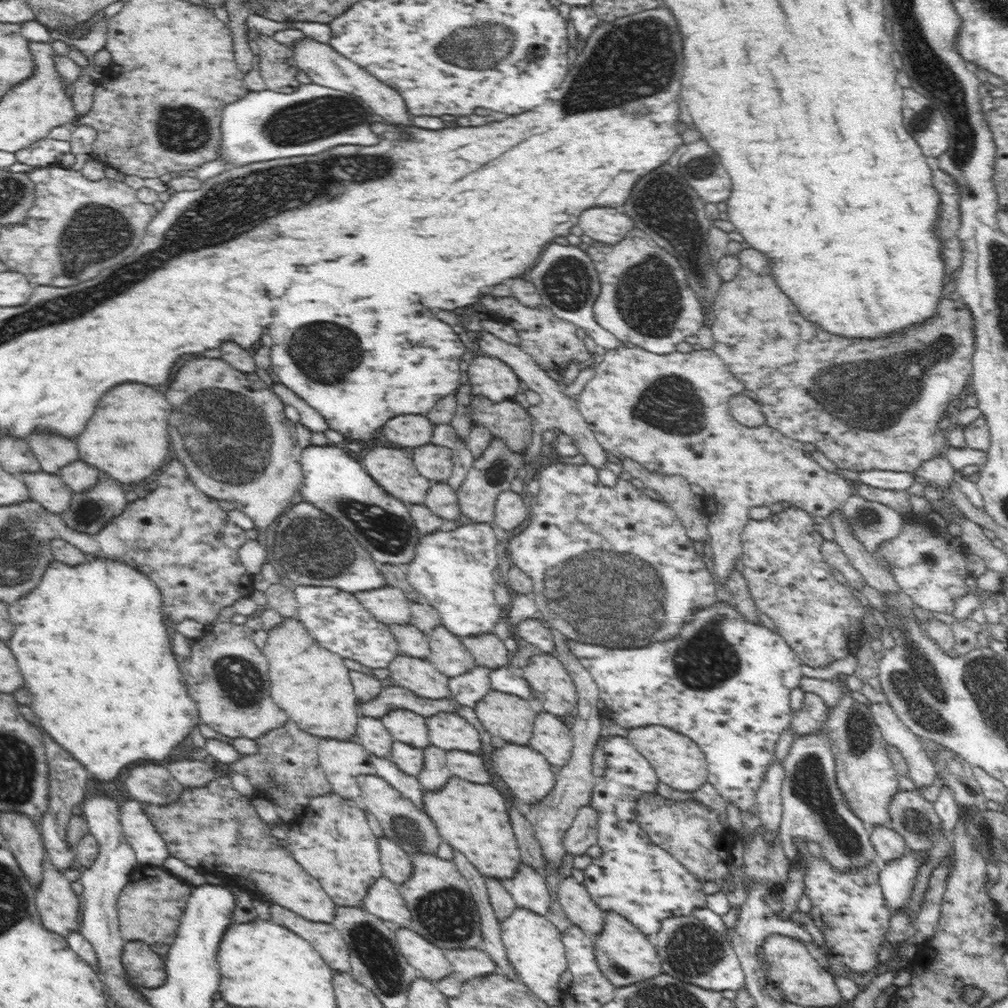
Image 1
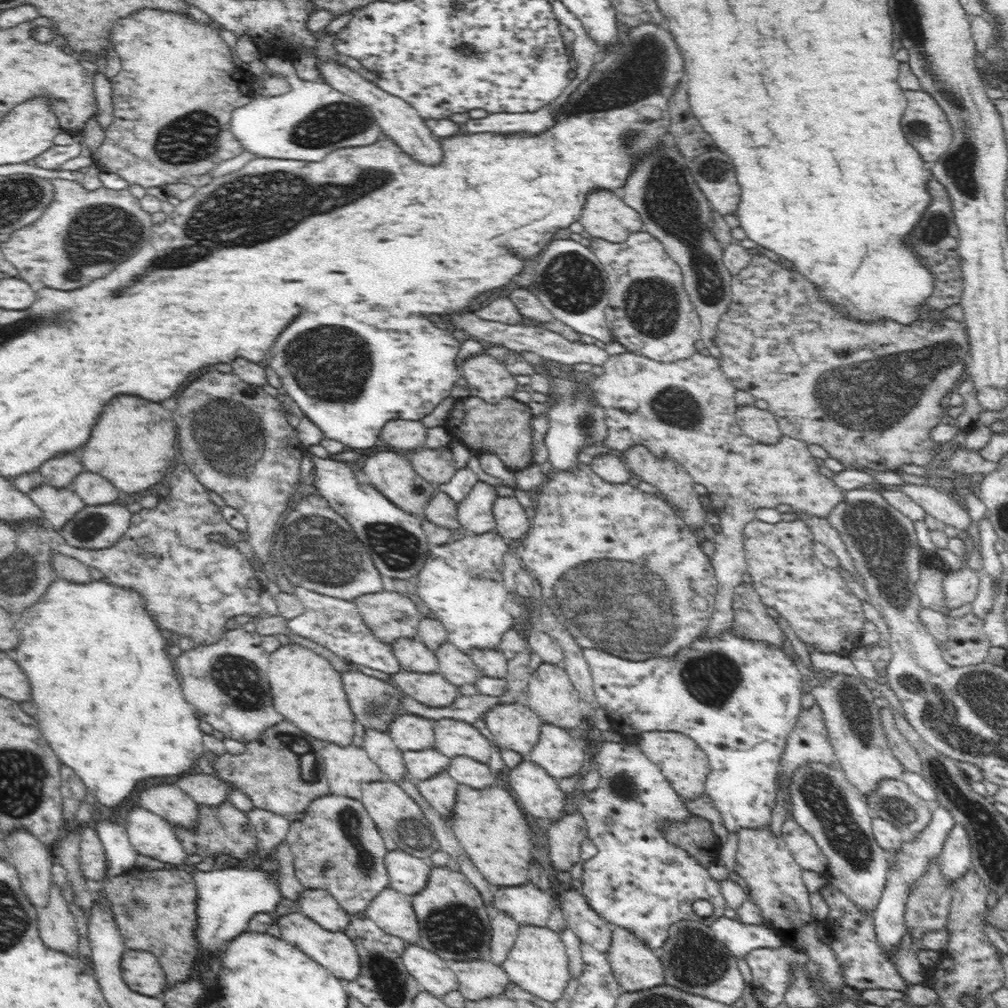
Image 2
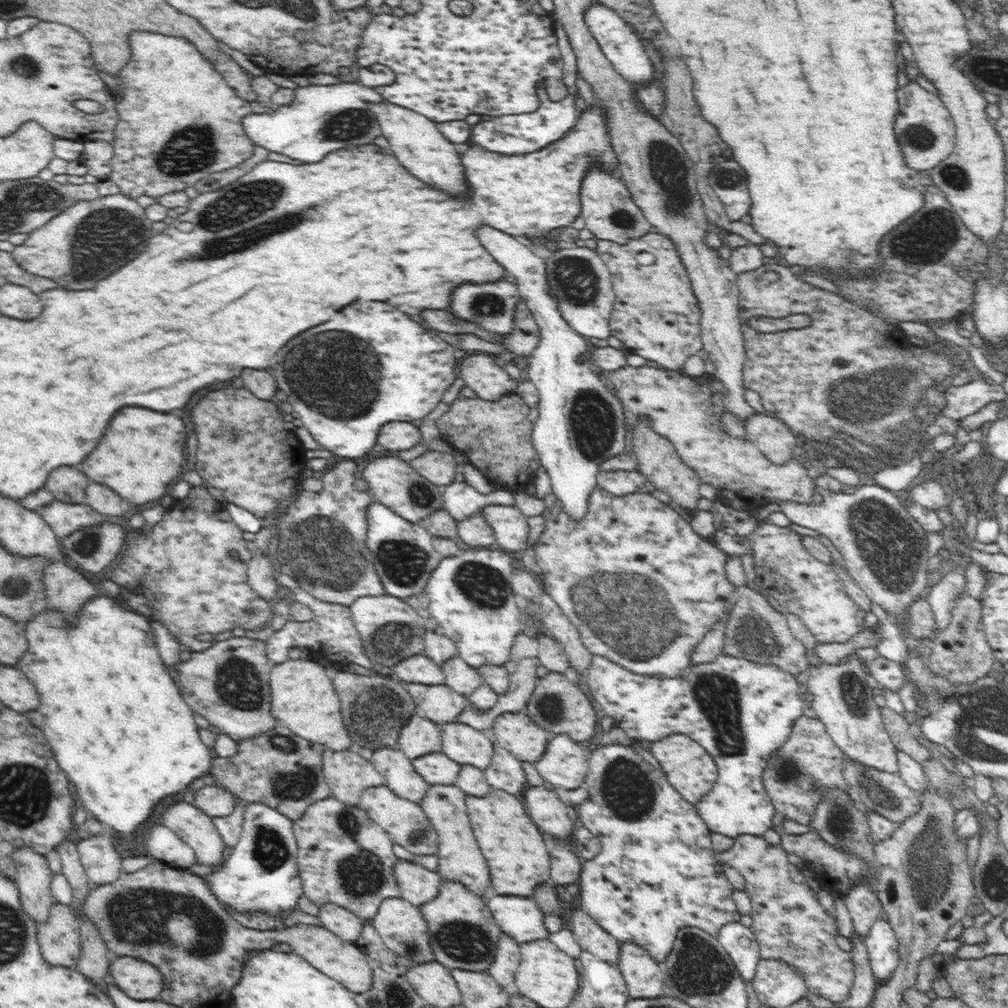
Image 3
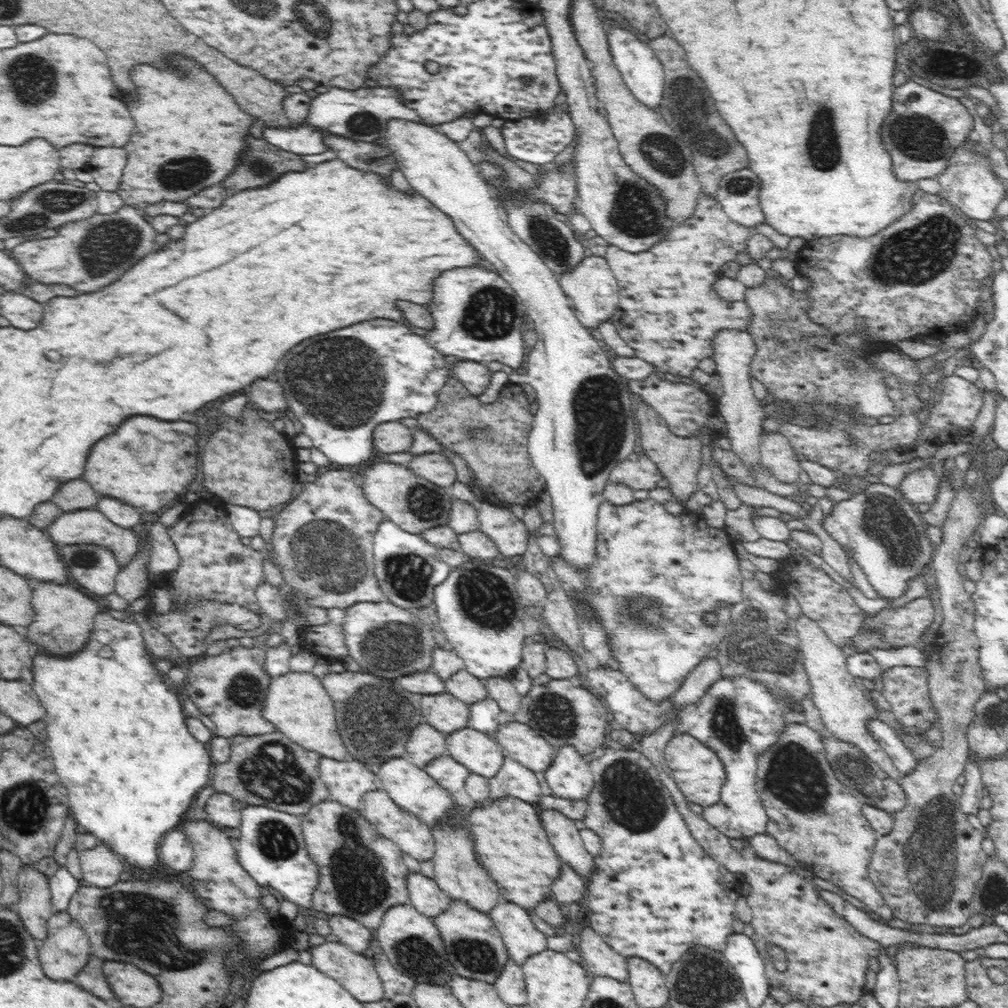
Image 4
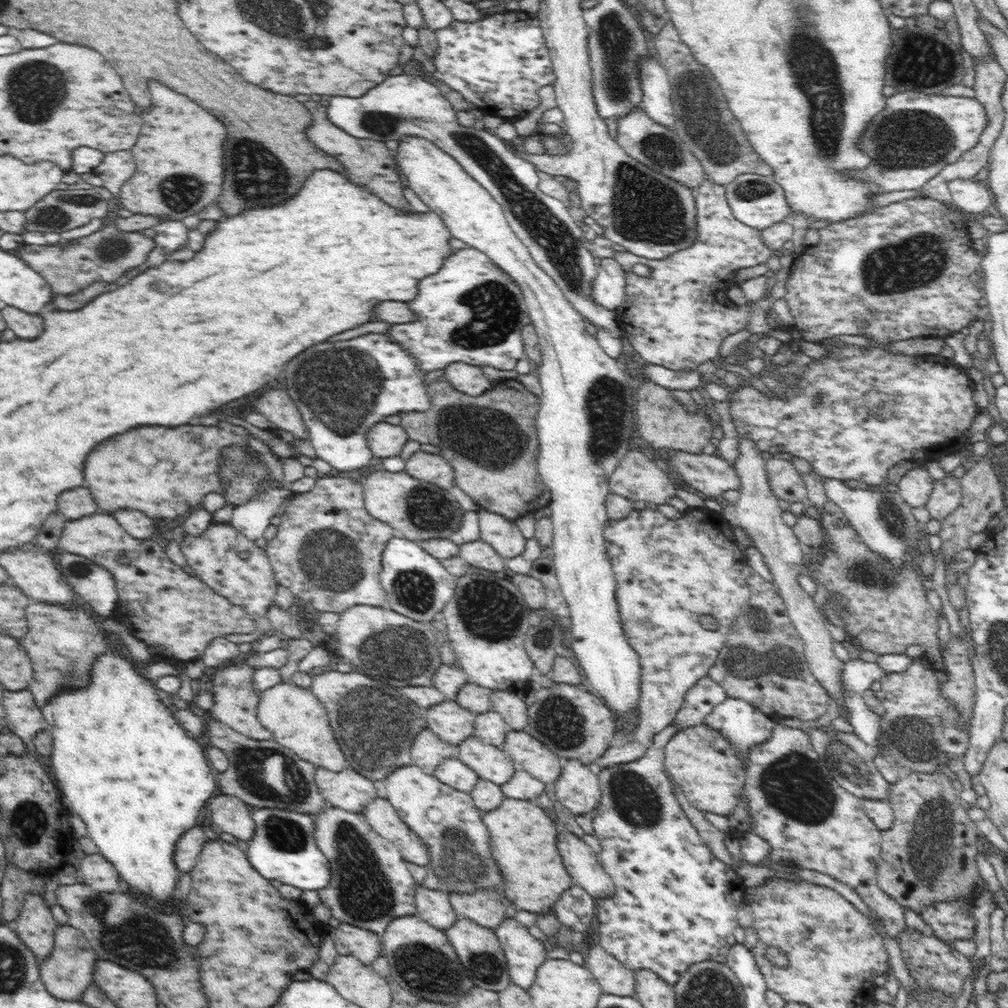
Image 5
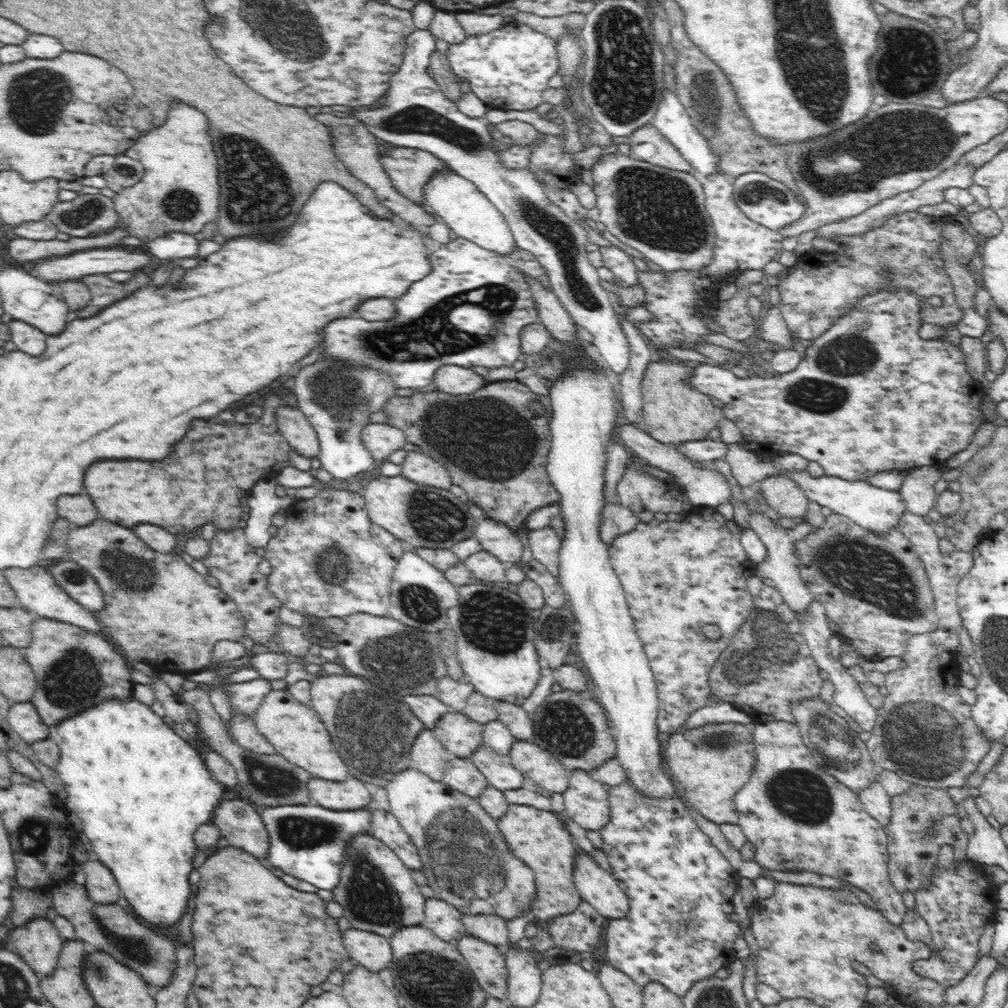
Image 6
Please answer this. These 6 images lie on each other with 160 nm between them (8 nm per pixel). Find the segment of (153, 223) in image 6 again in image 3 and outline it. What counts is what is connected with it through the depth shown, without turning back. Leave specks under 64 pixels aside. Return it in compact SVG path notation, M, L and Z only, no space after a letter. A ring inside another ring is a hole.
M146 31L131 32L128 43L131 50L130 60L121 68L118 76L116 76L119 83L119 94L122 92L122 98L115 106L119 119L113 132L114 140L111 142L114 148L114 156L110 159L111 173L109 176L109 179L120 188L120 193L133 199L138 198L138 196L144 196L144 194L157 199L160 195L179 190L184 191L188 186L194 186L195 182L202 180L210 172L222 172L252 158L252 152L255 152L256 145L248 138L242 126L242 118L253 112L251 103L242 100L236 94L236 91L228 85L222 73L216 70L214 63L210 63L208 57L202 55L200 49L194 47L194 44L184 39L184 37Z

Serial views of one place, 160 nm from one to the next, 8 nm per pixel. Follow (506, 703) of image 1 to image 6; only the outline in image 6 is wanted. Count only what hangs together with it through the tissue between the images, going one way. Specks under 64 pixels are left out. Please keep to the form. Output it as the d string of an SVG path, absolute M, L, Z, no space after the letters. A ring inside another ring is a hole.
M515 739L511 745L512 764L525 777L534 780L540 790L548 795L567 790L570 772L552 753L531 740Z

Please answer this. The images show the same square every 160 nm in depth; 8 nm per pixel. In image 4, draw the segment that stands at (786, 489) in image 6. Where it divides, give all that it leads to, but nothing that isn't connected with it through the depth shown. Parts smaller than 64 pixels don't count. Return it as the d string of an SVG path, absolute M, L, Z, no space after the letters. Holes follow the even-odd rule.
M782 434L760 436L760 454L762 464L770 469L772 475L783 484L799 484L801 466L798 454L790 441Z

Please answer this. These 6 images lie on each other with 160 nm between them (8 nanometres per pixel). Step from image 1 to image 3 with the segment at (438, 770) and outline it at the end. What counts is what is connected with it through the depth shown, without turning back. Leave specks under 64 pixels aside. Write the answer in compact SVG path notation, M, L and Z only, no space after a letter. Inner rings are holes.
M455 784L430 785L419 805L430 819L439 839L436 854L439 859L437 874L441 877L442 883L460 882L468 890L482 898L487 890L486 888L491 885L492 878L490 877L488 862L480 852L476 837L474 837L474 832L472 831L465 805L466 795Z

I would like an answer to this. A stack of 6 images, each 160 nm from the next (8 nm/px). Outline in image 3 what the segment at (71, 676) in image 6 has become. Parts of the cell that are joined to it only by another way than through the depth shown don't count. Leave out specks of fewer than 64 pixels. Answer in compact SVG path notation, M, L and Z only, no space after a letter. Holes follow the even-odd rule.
M54 561L53 563L46 564L46 568L44 568L44 589L46 589L46 595L48 595L48 603L50 603L48 609L60 611L62 617L68 623L72 623L72 625L75 623L82 605L88 599L98 595L94 584L66 561Z

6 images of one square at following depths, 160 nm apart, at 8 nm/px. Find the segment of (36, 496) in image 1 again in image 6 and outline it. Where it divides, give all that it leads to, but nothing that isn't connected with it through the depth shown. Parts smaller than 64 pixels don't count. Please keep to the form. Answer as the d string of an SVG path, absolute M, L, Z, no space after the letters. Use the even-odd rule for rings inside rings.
M98 518L92 521L89 525L84 526L73 526L69 533L67 534L67 554L69 558L73 560L74 563L80 564L80 567L88 571L96 583L102 588L102 596L104 597L104 608L94 616L98 616L100 624L108 630L108 634L114 638L114 644L118 644L123 652L123 656L128 663L140 661L149 662L150 665L154 666L160 671L172 671L173 673L178 673L179 675L186 676L188 673L197 673L200 670L204 670L205 666L211 661L211 650L213 646L219 640L230 640L230 641L240 641L245 635L245 624L244 615L242 611L238 608L238 605L227 595L224 591L220 590L218 587L211 586L204 575L199 574L194 571L190 565L188 565L182 557L180 557L179 551L172 551L171 553L161 553L150 548L139 536L136 536L135 532L128 530L128 528L122 528L114 522L108 522L108 520L102 520ZM152 634L152 640L140 639L143 636L149 636Z

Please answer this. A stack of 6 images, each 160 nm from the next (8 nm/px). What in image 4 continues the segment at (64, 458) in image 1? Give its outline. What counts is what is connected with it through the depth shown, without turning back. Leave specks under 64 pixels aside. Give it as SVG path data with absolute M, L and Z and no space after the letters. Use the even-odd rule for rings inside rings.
M72 480L66 484L60 484L54 498L60 510L70 512L78 509L94 509L98 503L98 496L92 490L92 486L84 480Z

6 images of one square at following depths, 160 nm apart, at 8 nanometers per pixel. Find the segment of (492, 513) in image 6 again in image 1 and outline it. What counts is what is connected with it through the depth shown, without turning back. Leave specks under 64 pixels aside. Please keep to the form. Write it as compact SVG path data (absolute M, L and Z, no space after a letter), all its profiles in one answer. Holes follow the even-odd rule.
M472 396L470 419L493 435L506 441L508 449L524 453L531 443L532 413L517 402L507 399L494 403L484 396Z

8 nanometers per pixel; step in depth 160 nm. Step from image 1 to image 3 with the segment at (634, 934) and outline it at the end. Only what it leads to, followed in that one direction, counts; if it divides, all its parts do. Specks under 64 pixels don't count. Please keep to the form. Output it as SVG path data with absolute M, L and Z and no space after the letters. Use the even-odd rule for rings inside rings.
M622 943L617 968L624 977L630 999L656 998L663 994L665 975L661 964L640 945Z

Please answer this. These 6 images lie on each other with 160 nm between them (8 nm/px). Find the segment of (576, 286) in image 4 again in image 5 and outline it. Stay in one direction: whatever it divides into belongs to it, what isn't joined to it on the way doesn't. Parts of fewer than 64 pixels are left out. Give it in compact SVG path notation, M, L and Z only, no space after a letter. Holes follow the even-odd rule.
M613 258L598 260L596 276L591 282L591 298L596 304L614 311L625 303L626 275Z

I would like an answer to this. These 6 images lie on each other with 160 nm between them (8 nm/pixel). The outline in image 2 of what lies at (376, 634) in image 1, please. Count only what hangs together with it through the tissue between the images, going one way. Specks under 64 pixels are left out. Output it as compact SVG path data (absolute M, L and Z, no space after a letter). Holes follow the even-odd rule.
M296 586L295 594L305 609L299 617L287 620L287 627L291 633L313 640L316 644L328 648L330 652L354 664L362 664L362 666L368 666L372 670L380 670L389 675L401 670L400 663L394 655L393 646L384 643L382 639L378 641L372 630L366 626L354 601L315 593L303 586Z

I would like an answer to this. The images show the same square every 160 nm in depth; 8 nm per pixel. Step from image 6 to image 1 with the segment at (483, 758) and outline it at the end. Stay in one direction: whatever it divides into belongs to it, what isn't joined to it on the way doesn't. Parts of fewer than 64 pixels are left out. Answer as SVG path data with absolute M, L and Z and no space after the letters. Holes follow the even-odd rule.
M439 712L425 719L432 745L445 750L476 753L482 746L478 731L456 713Z

